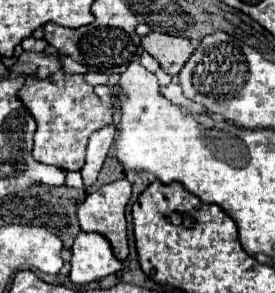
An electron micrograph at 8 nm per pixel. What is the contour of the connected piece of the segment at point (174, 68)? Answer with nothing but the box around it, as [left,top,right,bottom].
[141,33,195,75]

